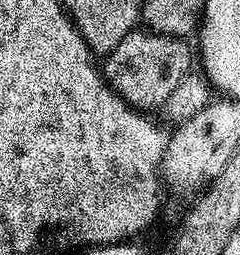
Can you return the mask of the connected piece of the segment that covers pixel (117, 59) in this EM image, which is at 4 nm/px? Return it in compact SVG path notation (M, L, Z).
M136 28L117 45L110 55L107 55L106 66L104 62L104 76L114 87L114 90L125 99L128 106L139 112L154 112L157 106L158 109L165 107L168 98L175 94L178 84L192 70L188 43L190 42L181 37L174 38L167 34L158 34L151 30Z

